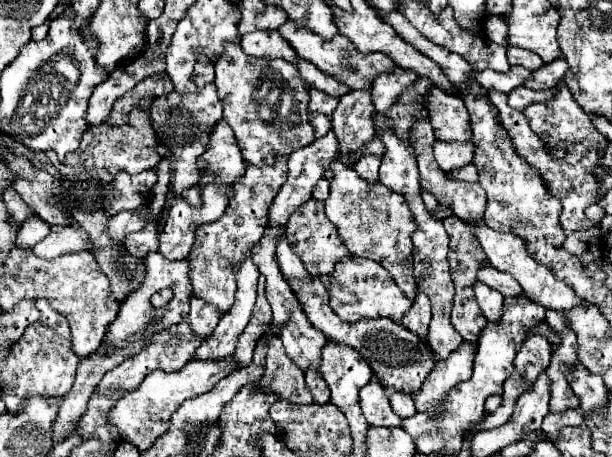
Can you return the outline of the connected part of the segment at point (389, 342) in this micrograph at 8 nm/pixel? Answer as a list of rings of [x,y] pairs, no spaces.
[[[314,276],[308,282],[288,280],[288,284],[292,286],[294,294],[298,296],[308,320],[314,324],[314,328],[324,332],[324,336],[328,340],[338,342],[338,344],[348,344],[356,352],[360,352],[360,356],[370,364],[372,372],[378,376],[378,380],[386,388],[394,388],[396,392],[404,392],[404,394],[416,394],[418,392],[424,378],[430,374],[430,370],[436,364],[434,352],[430,352],[428,346],[418,336],[414,336],[412,332],[402,328],[402,324],[398,324],[394,320],[386,320],[386,318],[360,320],[354,324],[342,322],[334,312],[330,312],[326,286]]]

